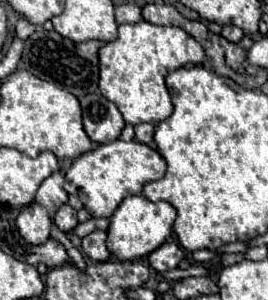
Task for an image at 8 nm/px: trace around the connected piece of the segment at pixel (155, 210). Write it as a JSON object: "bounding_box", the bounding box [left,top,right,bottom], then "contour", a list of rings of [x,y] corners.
{"bounding_box":[107,195,177,261],"contour":[[[129,195],[123,199],[123,203],[117,207],[117,211],[111,215],[111,223],[107,229],[107,249],[111,255],[115,255],[119,261],[133,261],[147,257],[157,247],[161,247],[167,237],[171,235],[173,221],[177,213],[175,207],[167,201],[147,201],[143,195]]]}

